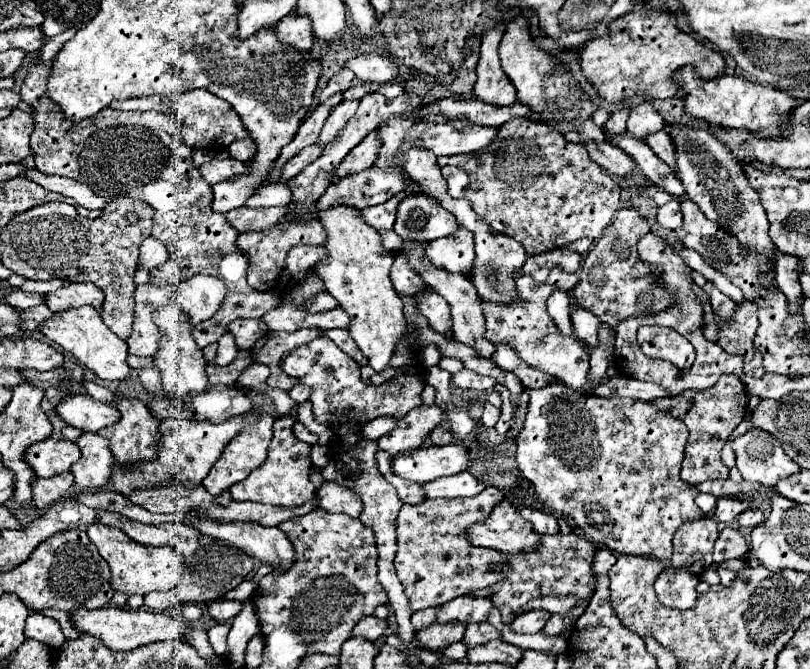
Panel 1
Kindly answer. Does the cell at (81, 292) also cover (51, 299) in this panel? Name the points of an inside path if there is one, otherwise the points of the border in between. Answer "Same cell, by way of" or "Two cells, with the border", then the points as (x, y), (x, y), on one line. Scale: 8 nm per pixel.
Same cell, by way of (56, 302)

